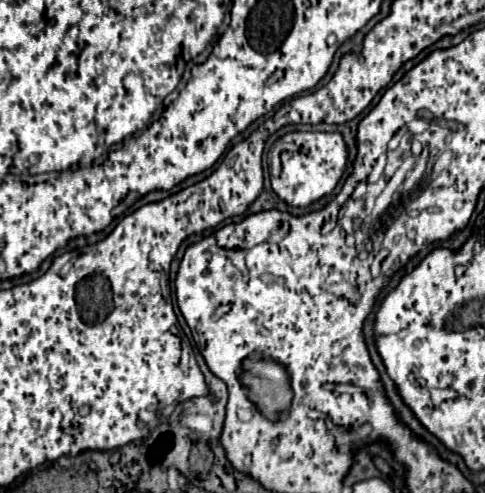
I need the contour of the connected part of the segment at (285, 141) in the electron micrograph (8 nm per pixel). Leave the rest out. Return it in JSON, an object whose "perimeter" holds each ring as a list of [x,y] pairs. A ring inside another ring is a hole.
{"perimeter":[[[288,132],[276,140],[272,150],[280,152],[282,162],[280,174],[272,176],[272,188],[284,202],[300,208],[316,202],[336,188],[348,158],[346,144],[338,132]]]}

